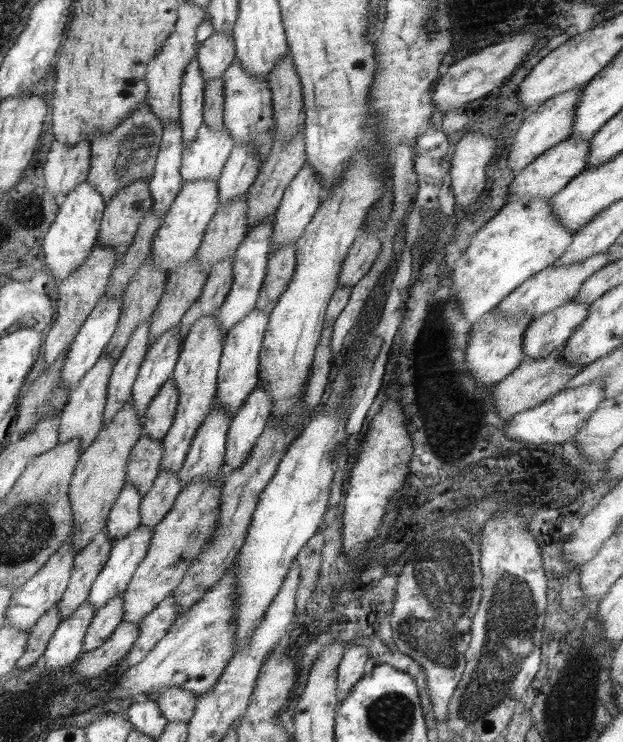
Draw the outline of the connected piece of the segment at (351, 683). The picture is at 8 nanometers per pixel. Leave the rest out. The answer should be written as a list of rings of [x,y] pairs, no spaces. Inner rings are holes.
[[[356,645],[346,646],[341,664],[337,668],[337,697],[344,700],[353,691],[357,682],[374,667],[369,650]]]

